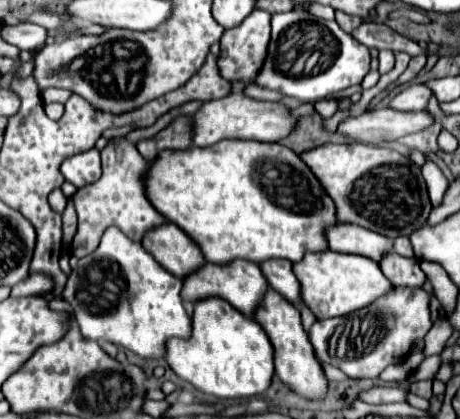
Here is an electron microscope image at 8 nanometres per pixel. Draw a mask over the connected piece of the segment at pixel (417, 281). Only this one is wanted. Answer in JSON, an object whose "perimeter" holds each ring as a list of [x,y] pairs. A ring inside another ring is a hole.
{"perimeter":[[[389,253],[381,259],[381,271],[395,287],[423,287],[427,275],[421,271],[417,259],[407,259],[397,253]]]}

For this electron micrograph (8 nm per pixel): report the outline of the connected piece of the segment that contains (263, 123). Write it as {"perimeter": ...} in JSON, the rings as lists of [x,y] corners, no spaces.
{"perimeter":[[[232,82],[229,97],[205,101],[201,109],[191,115],[193,125],[193,147],[211,147],[223,139],[253,139],[253,141],[279,141],[291,133],[295,127],[295,119],[289,115],[289,109],[281,103],[255,101],[243,95],[245,84]]]}

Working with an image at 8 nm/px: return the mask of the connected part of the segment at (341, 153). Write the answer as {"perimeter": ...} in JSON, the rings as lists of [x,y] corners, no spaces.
{"perimeter":[[[327,143],[301,153],[301,159],[333,197],[341,223],[353,223],[395,239],[423,227],[433,209],[421,167],[393,149],[363,143]]]}

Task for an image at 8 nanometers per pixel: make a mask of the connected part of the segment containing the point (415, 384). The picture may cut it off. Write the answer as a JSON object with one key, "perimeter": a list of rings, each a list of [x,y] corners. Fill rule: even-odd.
{"perimeter":[[[411,381],[409,391],[423,397],[423,399],[431,399],[431,381]]]}

